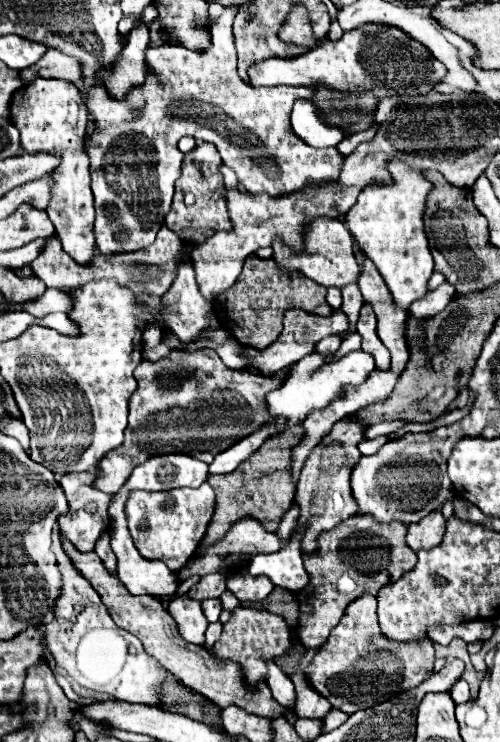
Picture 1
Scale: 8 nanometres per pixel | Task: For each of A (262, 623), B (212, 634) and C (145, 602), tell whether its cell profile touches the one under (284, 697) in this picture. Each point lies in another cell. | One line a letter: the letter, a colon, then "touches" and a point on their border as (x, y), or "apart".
A: touches (266, 667)
B: apart
C: touches (275, 699)

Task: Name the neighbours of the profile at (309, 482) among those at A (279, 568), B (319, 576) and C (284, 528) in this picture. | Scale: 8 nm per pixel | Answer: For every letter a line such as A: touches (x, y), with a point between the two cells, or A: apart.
A: touches (302, 536)
B: touches (327, 530)
C: touches (299, 511)

